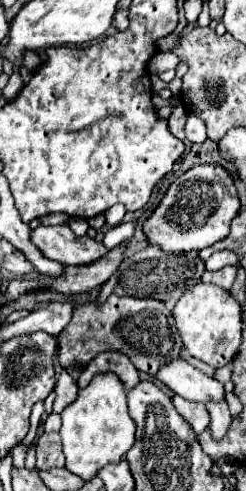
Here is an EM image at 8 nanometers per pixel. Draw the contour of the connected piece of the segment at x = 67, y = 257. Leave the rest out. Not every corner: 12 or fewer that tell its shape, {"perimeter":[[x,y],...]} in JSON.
{"perimeter":[[68,223],[40,225],[32,243],[62,265],[88,265],[108,247]]}

